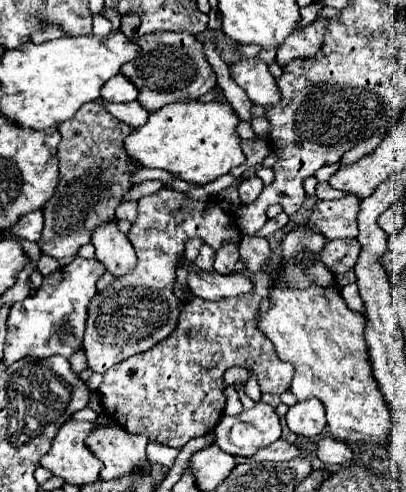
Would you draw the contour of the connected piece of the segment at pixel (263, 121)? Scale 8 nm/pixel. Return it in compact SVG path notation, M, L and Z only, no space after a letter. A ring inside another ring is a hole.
M264 115L254 118L251 122L251 127L257 136L262 136L264 138L269 137L269 133L271 131L271 124Z

